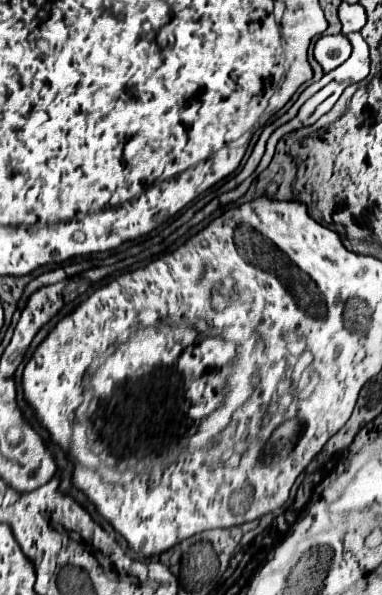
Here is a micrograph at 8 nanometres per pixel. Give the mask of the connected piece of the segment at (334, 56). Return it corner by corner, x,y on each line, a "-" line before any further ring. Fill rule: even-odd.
323,35
315,43
315,59
325,73
337,69
351,55
351,43
345,35

